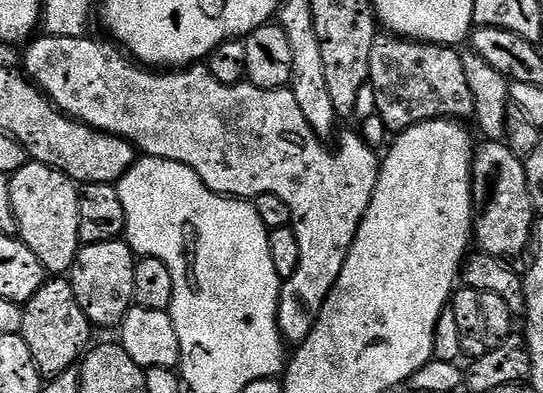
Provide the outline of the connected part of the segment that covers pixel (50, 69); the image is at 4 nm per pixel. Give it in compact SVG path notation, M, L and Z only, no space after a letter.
M40 35L29 40L23 72L69 117L103 133L125 137L141 154L190 167L210 191L241 199L255 199L263 193L286 199L286 207L292 212L290 227L298 235L300 262L298 271L287 277L280 287L280 332L284 334L285 342L304 341L320 317L322 303L326 303L334 283L338 283L342 267L346 267L346 255L350 255L358 227L370 207L374 187L378 187L381 158L377 150L367 145L359 132L341 132L338 137L340 146L331 153L310 123L306 123L306 115L302 115L291 88L263 89L247 83L218 83L204 63L179 71L153 71L111 40L91 41L90 38L88 35Z

